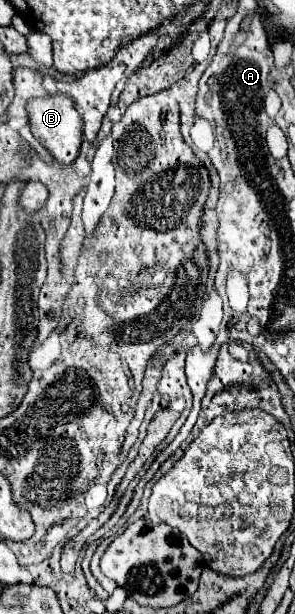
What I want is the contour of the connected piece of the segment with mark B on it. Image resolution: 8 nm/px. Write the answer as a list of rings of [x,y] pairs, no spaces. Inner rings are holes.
[[[61,93],[41,97],[41,99],[29,99],[27,113],[29,113],[33,137],[37,141],[41,141],[41,145],[55,157],[57,163],[61,163],[63,167],[71,165],[77,159],[79,147],[83,143],[83,121],[81,121],[81,115],[75,109],[73,101]]]

